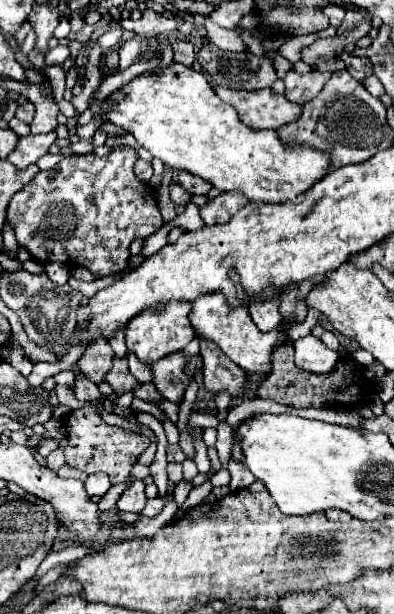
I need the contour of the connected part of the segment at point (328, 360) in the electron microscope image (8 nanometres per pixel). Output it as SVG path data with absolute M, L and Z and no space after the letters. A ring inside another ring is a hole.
M306 335L294 341L294 351L296 351L296 365L312 373L328 373L338 361L338 353L328 349L314 335Z

